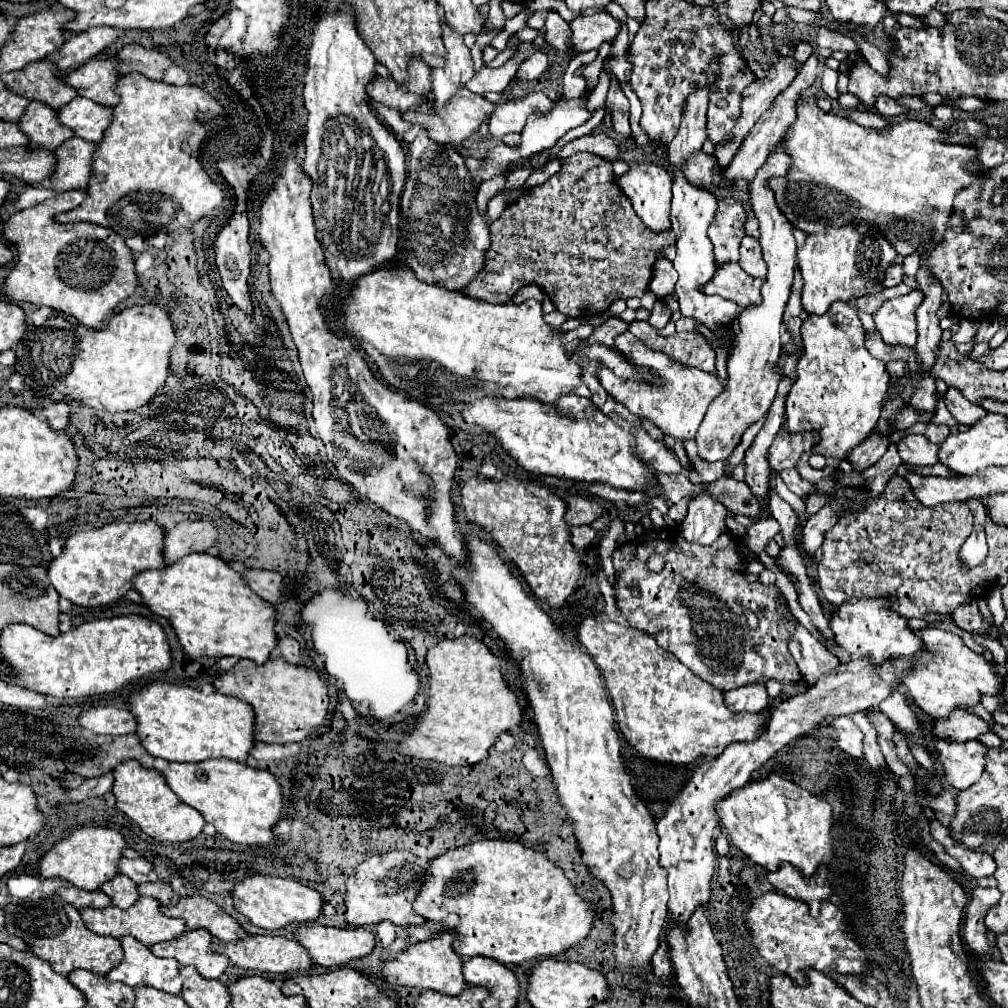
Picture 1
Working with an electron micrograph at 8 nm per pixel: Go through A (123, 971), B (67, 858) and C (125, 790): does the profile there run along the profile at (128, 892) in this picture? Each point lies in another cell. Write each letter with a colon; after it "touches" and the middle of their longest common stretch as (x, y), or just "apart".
A: apart
B: touches (107, 880)
C: apart

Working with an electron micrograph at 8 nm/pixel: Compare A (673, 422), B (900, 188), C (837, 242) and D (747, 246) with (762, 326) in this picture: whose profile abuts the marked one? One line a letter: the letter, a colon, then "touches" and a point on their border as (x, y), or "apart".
A: touches (707, 408)
B: touches (773, 190)
C: touches (796, 257)
D: touches (763, 258)

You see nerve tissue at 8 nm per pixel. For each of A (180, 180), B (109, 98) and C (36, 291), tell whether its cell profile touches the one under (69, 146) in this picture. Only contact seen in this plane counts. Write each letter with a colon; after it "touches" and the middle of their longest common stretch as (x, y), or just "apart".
A: touches (91, 167)
B: apart
C: touches (69, 190)

